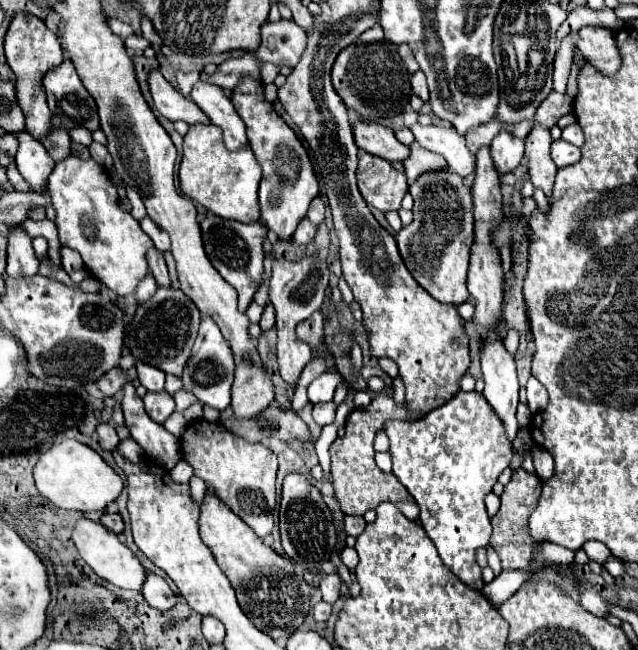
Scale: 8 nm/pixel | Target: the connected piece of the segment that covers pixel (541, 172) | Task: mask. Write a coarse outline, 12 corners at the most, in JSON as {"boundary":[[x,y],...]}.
{"boundary":[[534,122],[526,136],[528,174],[550,196],[556,164],[550,130]]}

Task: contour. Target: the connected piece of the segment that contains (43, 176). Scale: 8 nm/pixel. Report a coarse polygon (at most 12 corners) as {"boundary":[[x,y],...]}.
{"boundary":[[20,132],[16,166],[42,192],[54,160],[28,132]]}

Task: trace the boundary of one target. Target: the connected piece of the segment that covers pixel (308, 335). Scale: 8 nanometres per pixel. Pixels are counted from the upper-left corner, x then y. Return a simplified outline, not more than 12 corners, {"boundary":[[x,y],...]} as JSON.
{"boundary":[[316,310],[296,326],[296,334],[312,350],[320,346],[324,316]]}

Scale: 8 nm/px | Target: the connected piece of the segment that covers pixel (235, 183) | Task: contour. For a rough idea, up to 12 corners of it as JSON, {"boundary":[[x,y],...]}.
{"boundary":[[214,124],[184,136],[180,190],[226,220],[258,222],[262,170]]}

